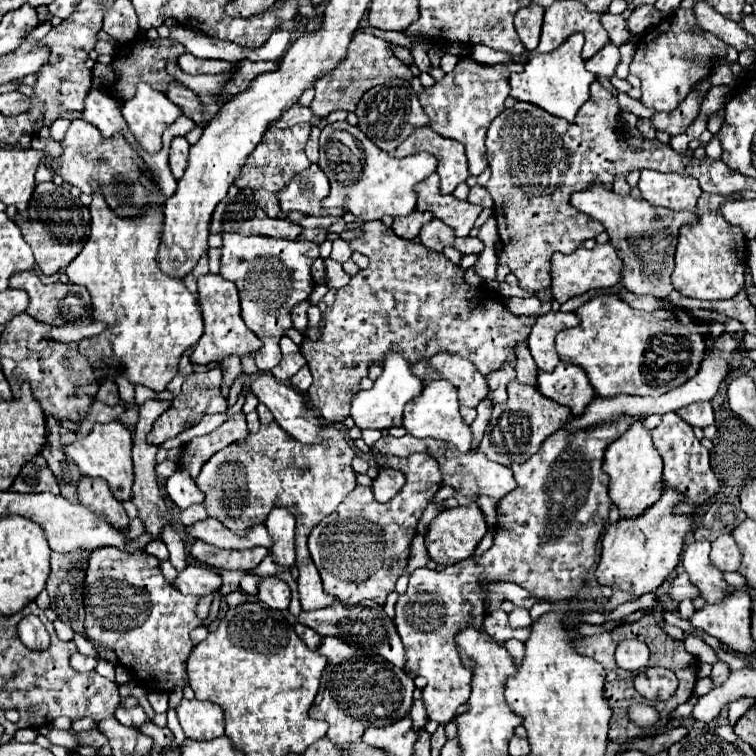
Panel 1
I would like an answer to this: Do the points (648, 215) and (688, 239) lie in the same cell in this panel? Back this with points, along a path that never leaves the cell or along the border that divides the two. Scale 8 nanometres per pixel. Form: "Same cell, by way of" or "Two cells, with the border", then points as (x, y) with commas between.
Two cells, with the border (674, 290), (671, 276), (675, 267), (678, 235), (684, 225), (693, 225), (699, 220), (697, 212)

